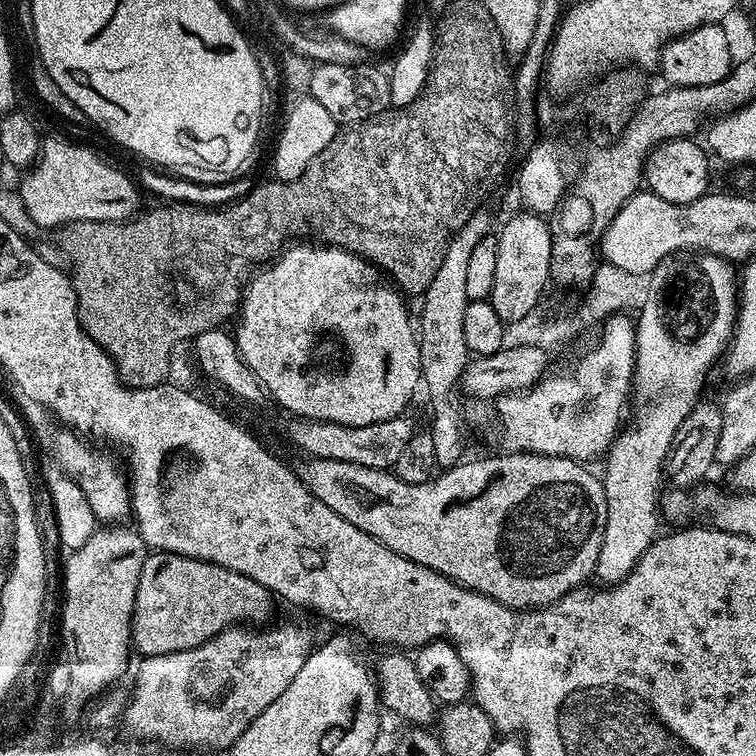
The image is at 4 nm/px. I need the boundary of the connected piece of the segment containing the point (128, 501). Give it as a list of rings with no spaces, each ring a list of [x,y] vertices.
[[[60,430],[52,436],[52,456],[56,459],[59,471],[71,476],[79,484],[82,494],[86,494],[86,502],[90,502],[90,510],[94,510],[97,521],[108,526],[116,526],[132,516],[132,493],[127,475],[108,456],[99,456],[88,449],[89,441],[81,438],[75,431]]]

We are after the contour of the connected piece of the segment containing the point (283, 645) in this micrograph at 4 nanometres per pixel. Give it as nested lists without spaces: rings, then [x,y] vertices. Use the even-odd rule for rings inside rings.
[[[280,624],[277,628],[268,626],[237,626],[227,628],[214,638],[194,646],[190,650],[178,650],[170,654],[145,656],[136,668],[136,685],[127,697],[122,725],[133,736],[136,742],[151,742],[173,750],[179,748],[224,748],[231,749],[236,739],[245,732],[294,682],[294,674],[302,670],[302,662],[312,652],[314,641],[312,632],[304,624]]]

